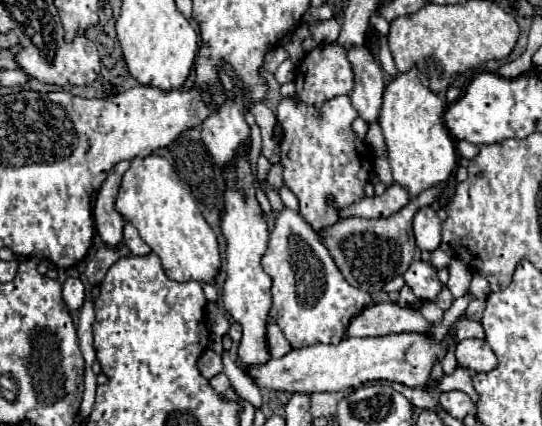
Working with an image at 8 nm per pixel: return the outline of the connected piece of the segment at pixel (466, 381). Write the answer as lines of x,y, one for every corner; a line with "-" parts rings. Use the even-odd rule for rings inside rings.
456,368
456,372
452,374
452,376
444,376
442,378
442,382
438,384
438,388
432,388
432,386
426,386
424,390
428,390
428,392
432,392
432,390
440,390
440,392
450,392
450,390
460,390
460,392
466,392
470,398
472,398
472,402
476,404
478,402
478,394
476,394
476,390
474,390
474,386
472,386
472,376
470,376
470,370
466,370
466,368

